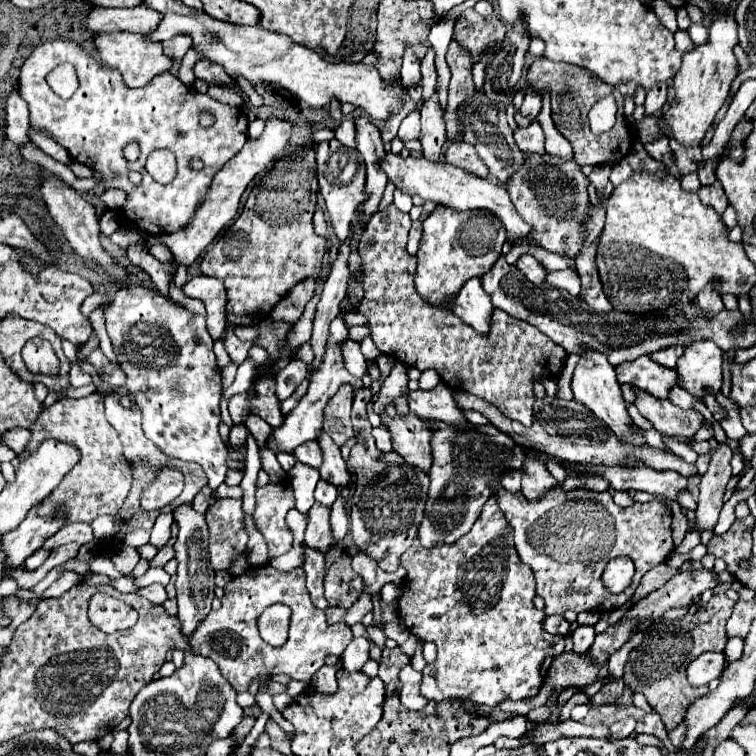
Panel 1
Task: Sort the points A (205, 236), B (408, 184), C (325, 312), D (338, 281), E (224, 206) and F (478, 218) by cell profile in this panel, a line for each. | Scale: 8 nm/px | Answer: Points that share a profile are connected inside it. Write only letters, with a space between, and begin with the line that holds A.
A E
B
C D
F

